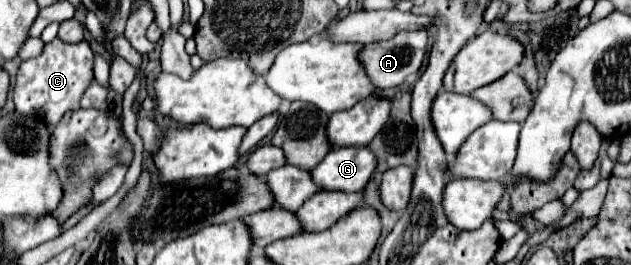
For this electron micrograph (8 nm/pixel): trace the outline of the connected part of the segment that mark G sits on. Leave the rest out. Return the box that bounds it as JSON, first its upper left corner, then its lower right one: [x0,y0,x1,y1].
[310,146,378,192]

